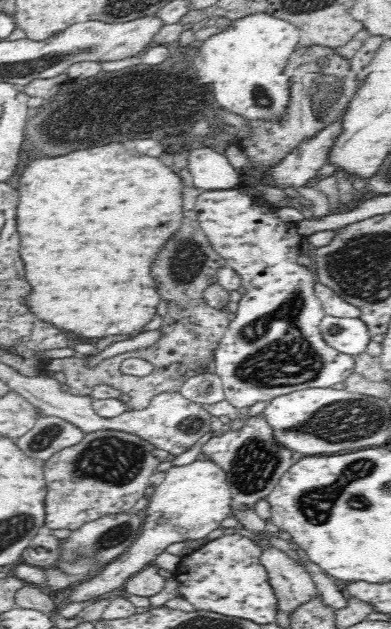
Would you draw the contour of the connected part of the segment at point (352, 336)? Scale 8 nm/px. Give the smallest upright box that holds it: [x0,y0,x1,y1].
[320,315,371,355]

